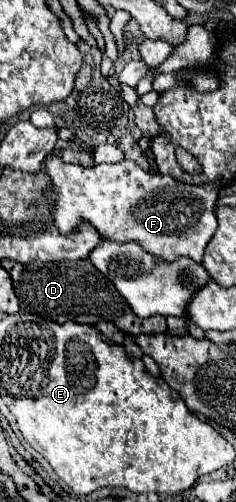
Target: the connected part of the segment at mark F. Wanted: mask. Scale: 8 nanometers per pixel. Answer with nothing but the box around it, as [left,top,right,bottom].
[44,155,220,263]

